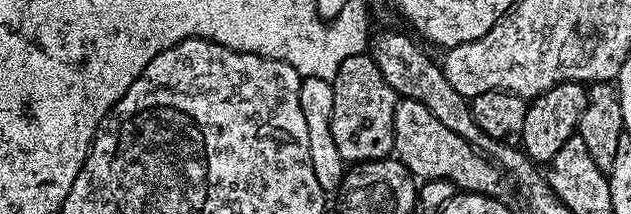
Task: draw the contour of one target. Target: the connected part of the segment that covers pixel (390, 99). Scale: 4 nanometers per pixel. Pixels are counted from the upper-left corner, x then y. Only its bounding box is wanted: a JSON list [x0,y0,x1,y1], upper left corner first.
[331,52,399,163]

